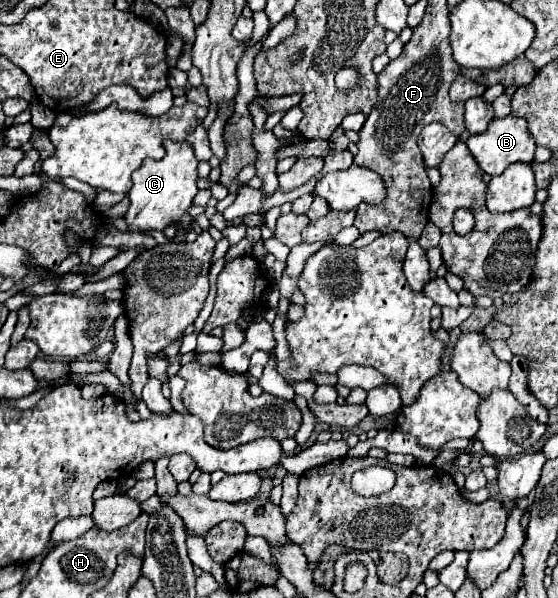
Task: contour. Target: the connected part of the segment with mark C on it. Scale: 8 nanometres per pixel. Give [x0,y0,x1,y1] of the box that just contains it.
[124,141,198,233]

